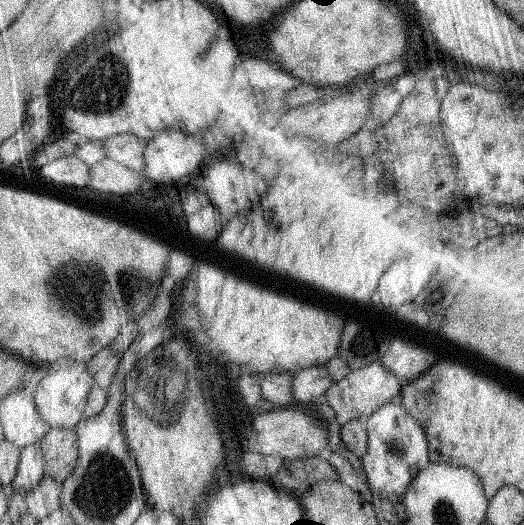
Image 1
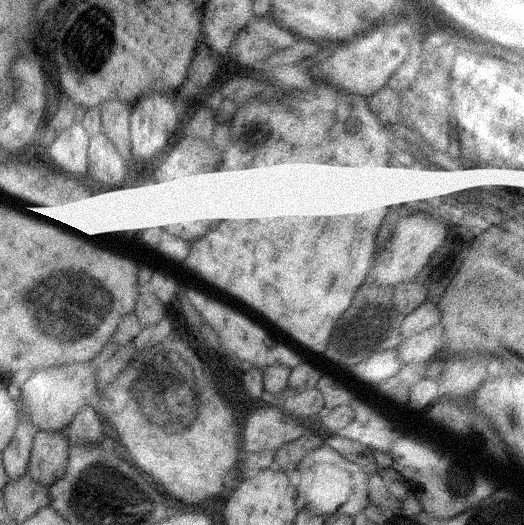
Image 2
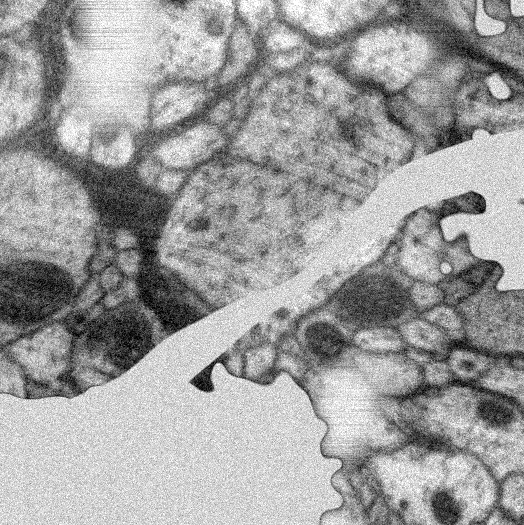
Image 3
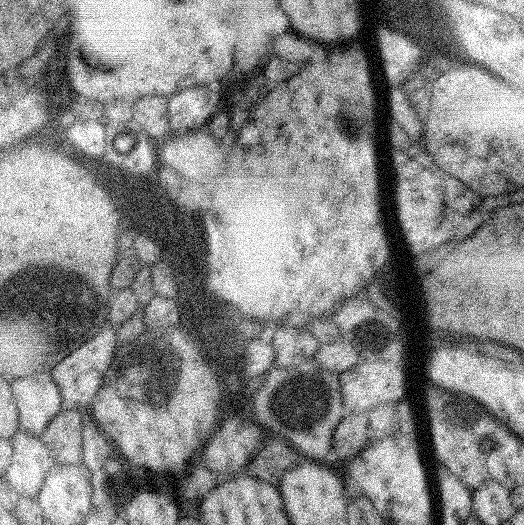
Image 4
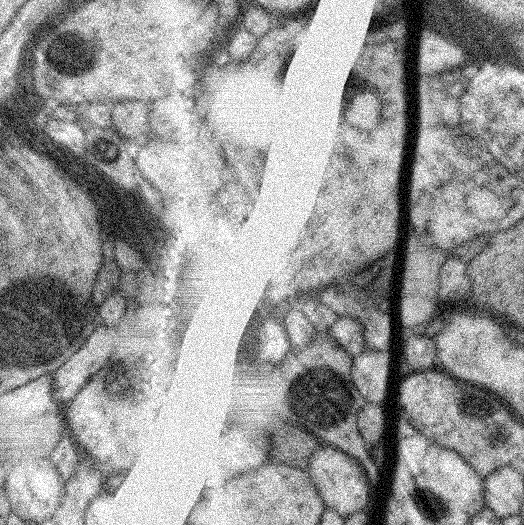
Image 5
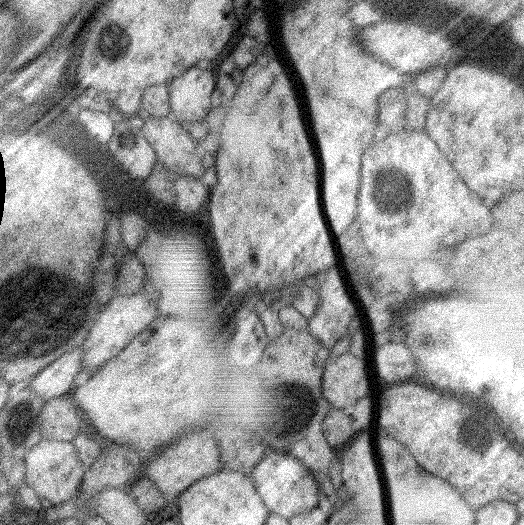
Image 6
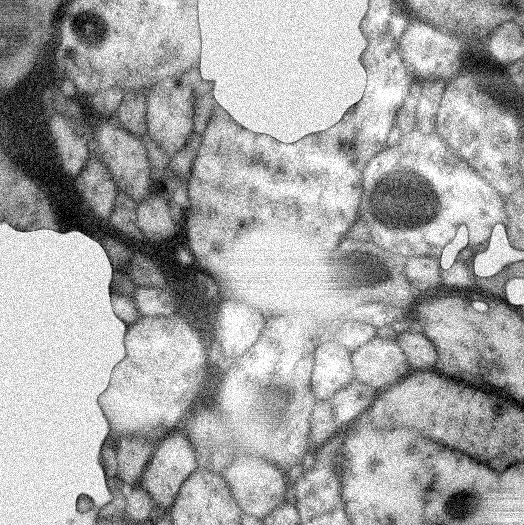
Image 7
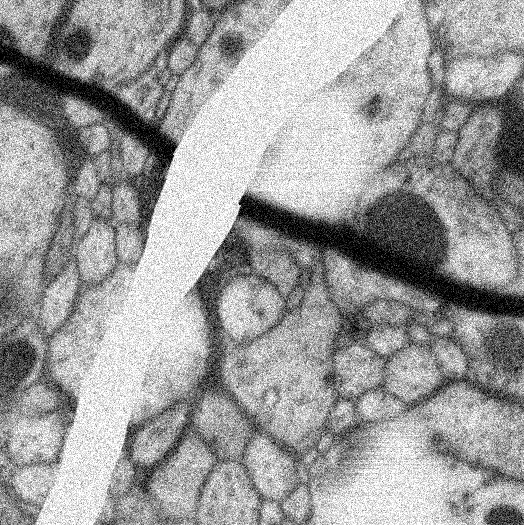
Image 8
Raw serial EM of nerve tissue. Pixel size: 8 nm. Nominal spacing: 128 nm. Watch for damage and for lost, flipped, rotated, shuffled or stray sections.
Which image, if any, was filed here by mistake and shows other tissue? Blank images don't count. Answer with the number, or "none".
none

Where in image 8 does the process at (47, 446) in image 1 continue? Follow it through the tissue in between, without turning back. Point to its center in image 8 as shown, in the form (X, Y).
(40, 400)

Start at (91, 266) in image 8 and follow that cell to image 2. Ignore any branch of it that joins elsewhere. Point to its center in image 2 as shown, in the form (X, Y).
(57, 396)

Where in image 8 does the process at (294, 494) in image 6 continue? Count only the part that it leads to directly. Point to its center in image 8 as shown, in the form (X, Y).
(275, 471)

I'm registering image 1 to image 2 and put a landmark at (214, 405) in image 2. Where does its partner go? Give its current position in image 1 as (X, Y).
(194, 399)

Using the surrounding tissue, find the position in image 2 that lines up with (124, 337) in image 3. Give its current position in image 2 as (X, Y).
(164, 373)

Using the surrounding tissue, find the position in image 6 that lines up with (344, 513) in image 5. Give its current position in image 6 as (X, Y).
(298, 522)

